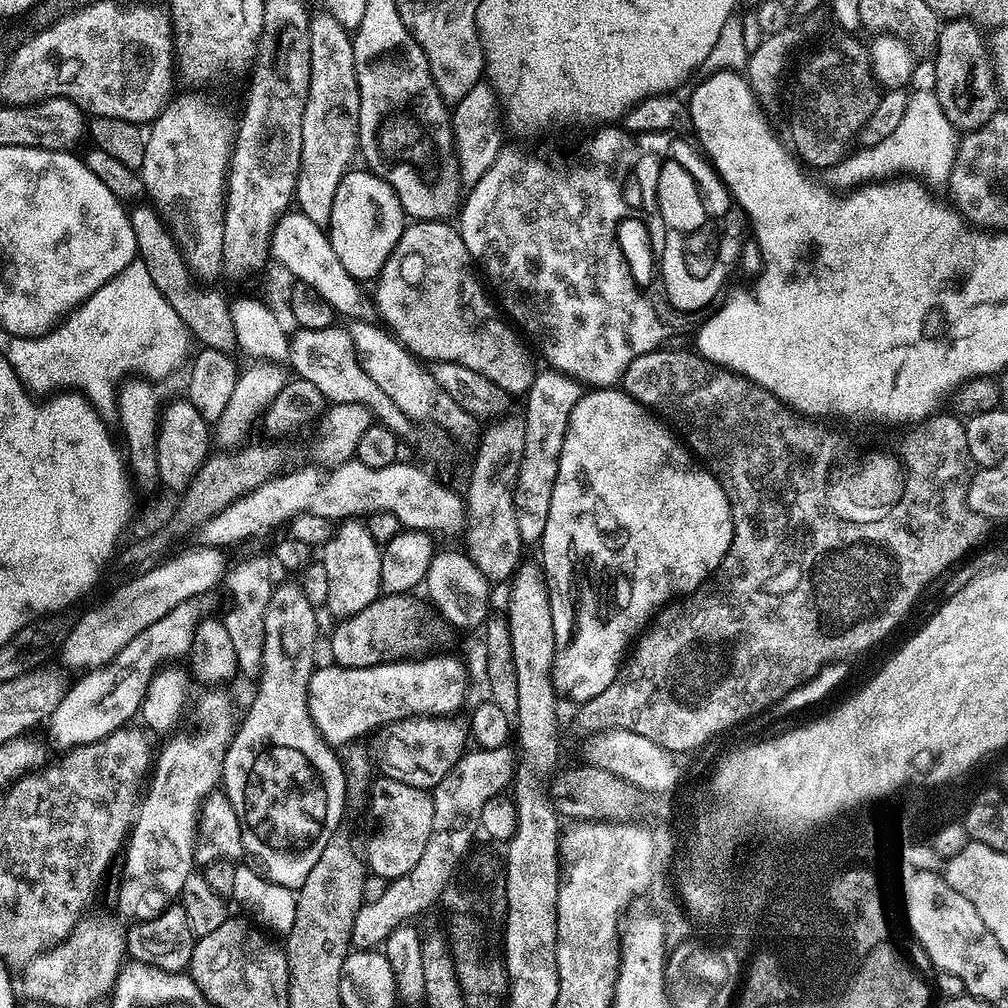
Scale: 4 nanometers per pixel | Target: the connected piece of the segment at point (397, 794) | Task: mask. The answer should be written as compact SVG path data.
M381 775L378 796L384 798L384 810L390 812L384 816L384 826L378 832L378 838L369 835L366 840L367 871L373 876L382 877L385 882L391 882L400 876L410 874L414 866L418 866L418 858L422 858L422 850L426 850L426 842L430 839L430 830L434 826L434 802L429 789L406 786L406 782L396 782L389 776Z

